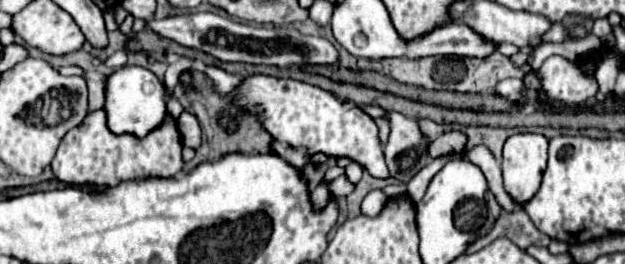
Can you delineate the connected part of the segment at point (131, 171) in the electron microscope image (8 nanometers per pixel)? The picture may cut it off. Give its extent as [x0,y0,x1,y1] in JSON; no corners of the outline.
[51,110,183,186]

